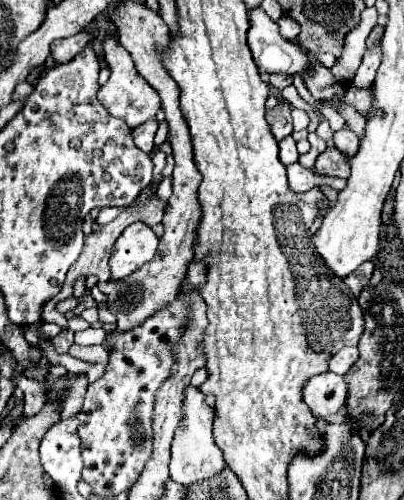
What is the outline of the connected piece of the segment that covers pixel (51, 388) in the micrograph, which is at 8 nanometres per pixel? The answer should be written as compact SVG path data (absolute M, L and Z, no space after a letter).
M49 372L41 378L41 382L47 384L47 390L45 390L47 402L59 406L61 420L67 420L69 416L77 416L83 406L83 398L85 398L85 392L89 386L87 374L85 372L65 374L65 376L57 378L53 384L47 382L47 376L49 376Z

